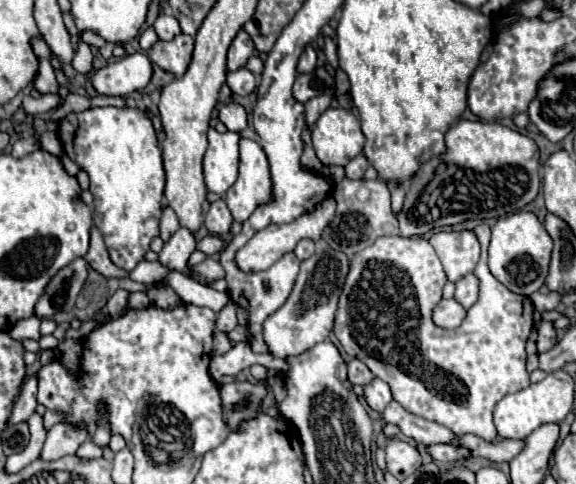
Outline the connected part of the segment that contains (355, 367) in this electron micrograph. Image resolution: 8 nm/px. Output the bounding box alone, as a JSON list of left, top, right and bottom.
[348,358,374,386]

